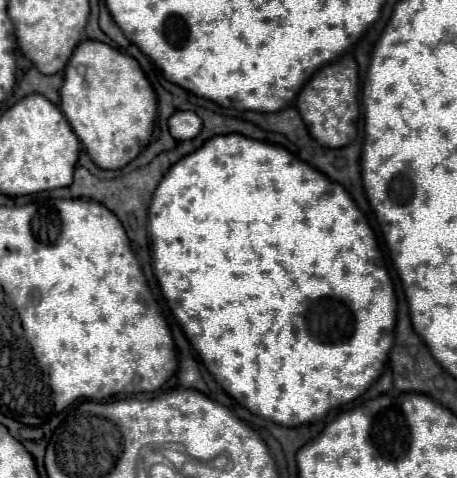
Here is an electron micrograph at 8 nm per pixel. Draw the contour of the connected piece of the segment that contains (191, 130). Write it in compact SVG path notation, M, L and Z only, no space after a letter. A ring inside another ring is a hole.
M174 112L168 120L170 126L170 134L180 142L180 140L192 140L200 128L202 128L202 120L194 114L194 112Z

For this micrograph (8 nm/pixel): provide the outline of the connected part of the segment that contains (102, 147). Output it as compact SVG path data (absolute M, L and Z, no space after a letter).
M84 40L64 70L60 110L90 158L104 170L118 170L148 146L156 118L156 94L132 56L104 42Z

